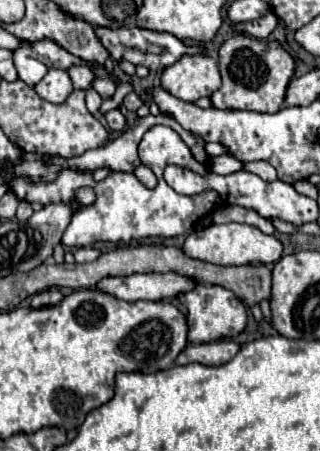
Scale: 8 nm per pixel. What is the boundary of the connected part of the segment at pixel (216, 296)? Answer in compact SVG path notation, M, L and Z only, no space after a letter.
M196 285L196 289L192 289L190 293L180 295L180 301L188 307L188 327L190 327L188 341L190 343L210 343L218 339L234 339L244 331L248 323L246 307L242 305L242 301L232 291L220 285Z

